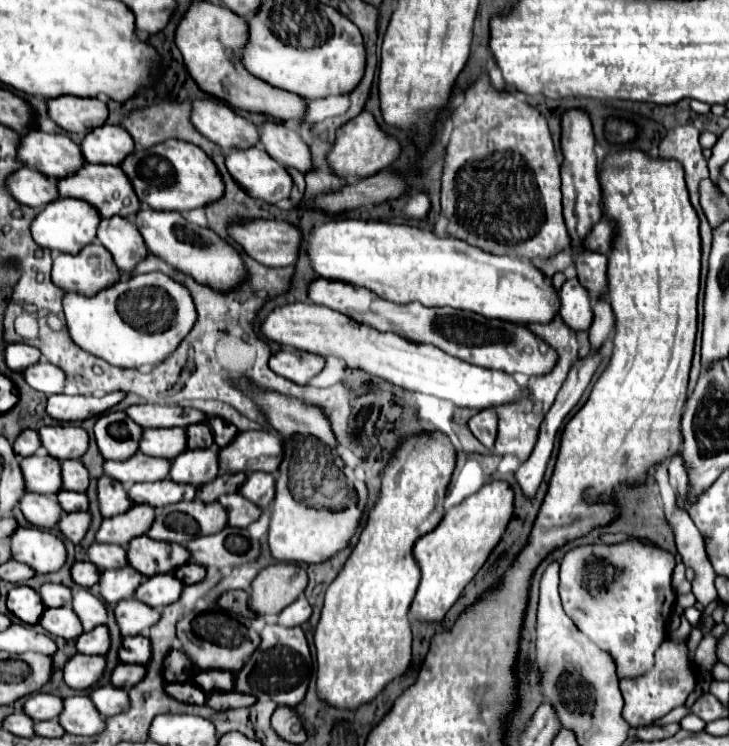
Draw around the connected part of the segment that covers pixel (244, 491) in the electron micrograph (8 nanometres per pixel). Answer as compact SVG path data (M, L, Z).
M251 472L243 486L239 488L239 494L257 504L261 510L265 510L273 496L275 496L275 478L267 472Z

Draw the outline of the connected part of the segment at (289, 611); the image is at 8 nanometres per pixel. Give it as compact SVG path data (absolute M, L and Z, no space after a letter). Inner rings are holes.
M301 594L293 604L289 604L281 614L279 614L279 624L281 626L299 626L307 622L311 616L311 606L307 598Z

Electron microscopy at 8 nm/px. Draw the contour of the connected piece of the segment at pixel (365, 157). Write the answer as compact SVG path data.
M363 110L357 118L349 120L343 128L337 130L335 142L331 146L331 150L327 152L327 164L333 170L335 176L339 178L369 178L373 174L377 174L379 170L387 168L399 154L401 146L395 138L387 136L375 122L375 118Z

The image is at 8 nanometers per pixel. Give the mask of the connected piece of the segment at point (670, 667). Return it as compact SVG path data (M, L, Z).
M665 640L657 650L657 658L655 658L655 664L649 668L649 674L643 674L641 678L633 678L633 680L621 680L621 692L625 698L623 718L633 728L645 726L663 718L673 708L685 704L687 696L695 688L695 680L697 680L695 670L687 660L687 646L677 644L673 640Z

